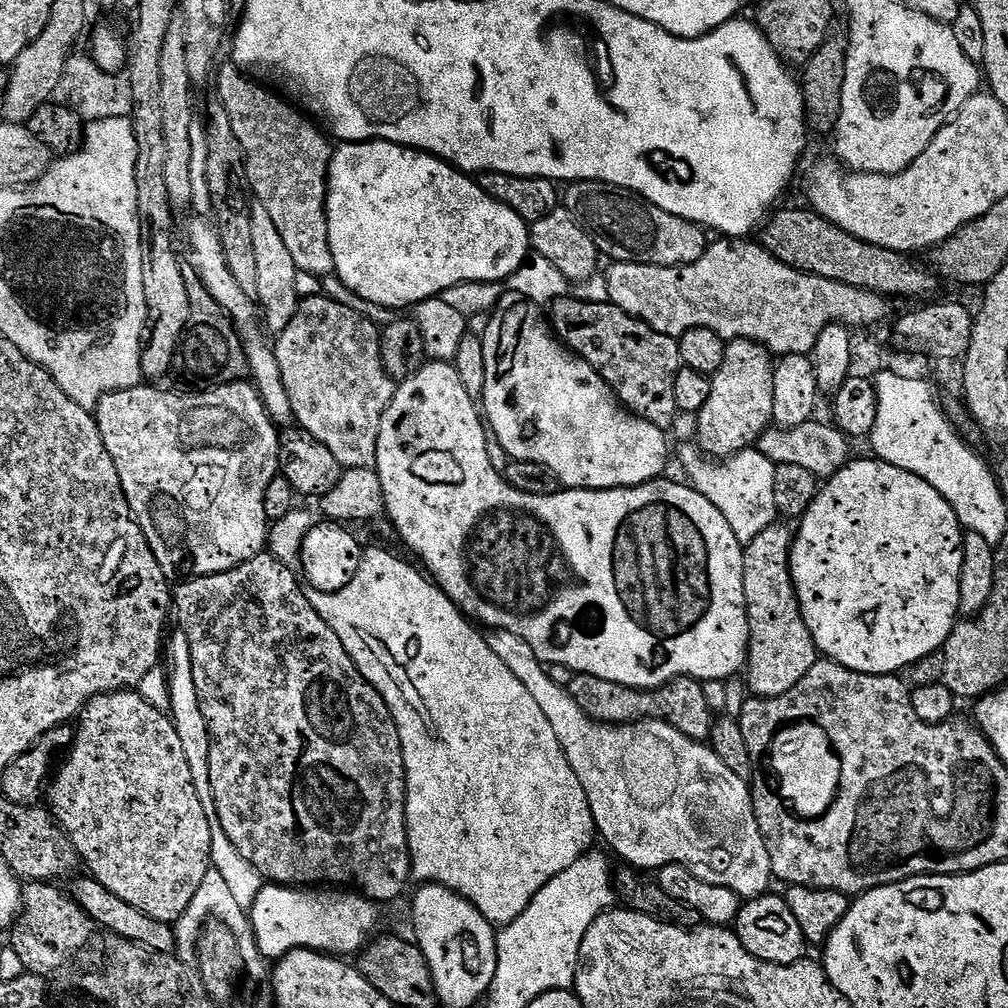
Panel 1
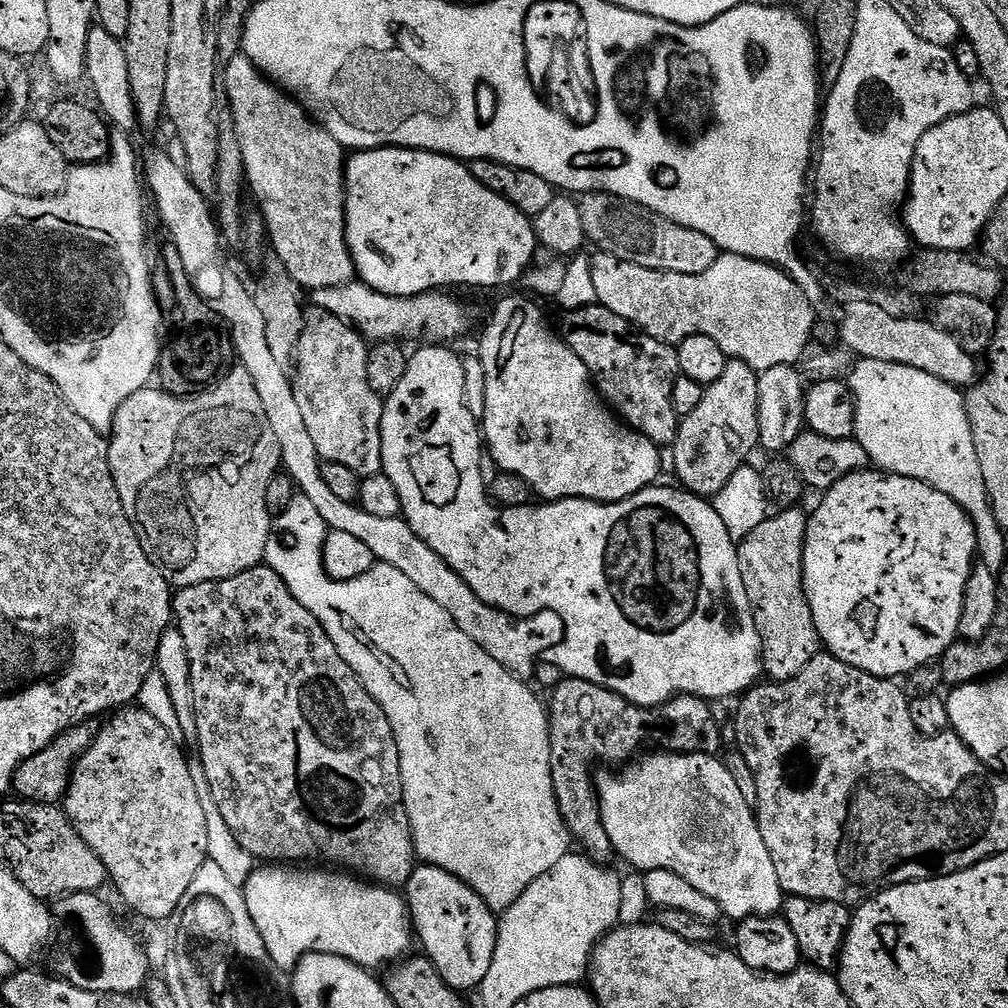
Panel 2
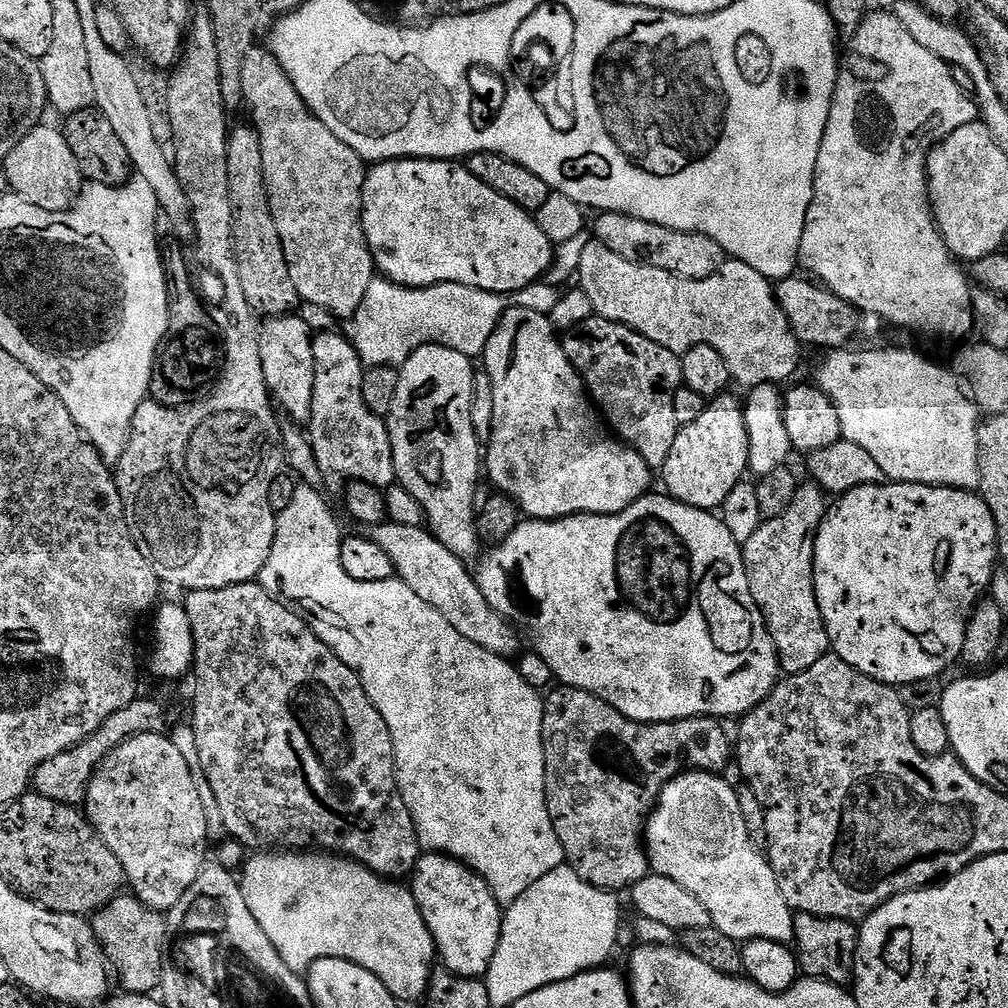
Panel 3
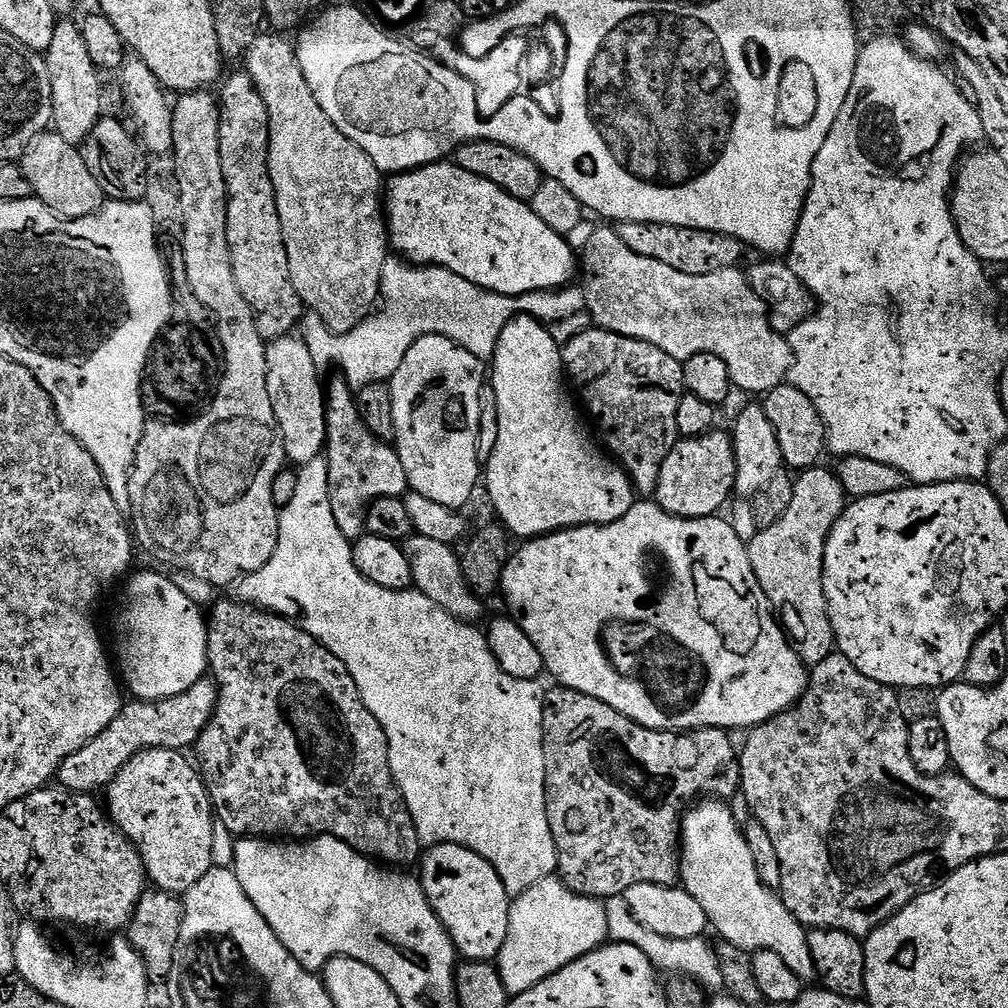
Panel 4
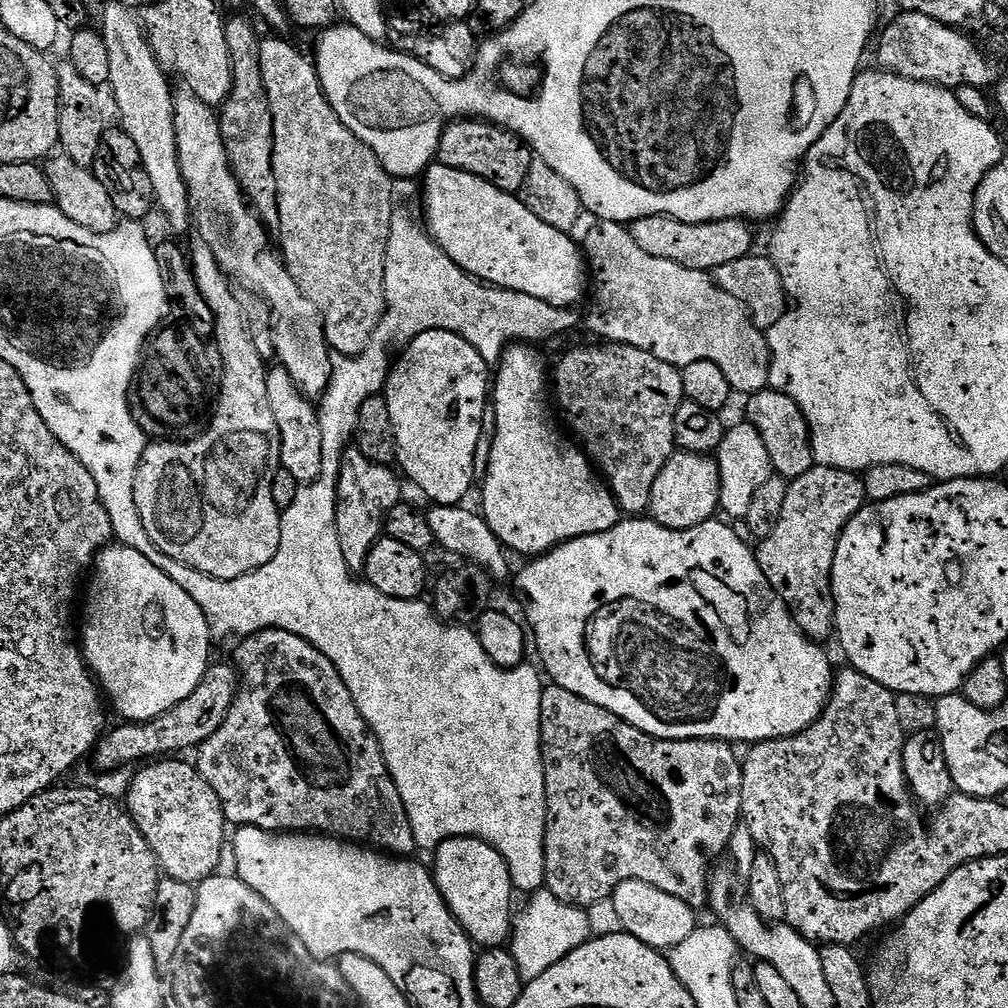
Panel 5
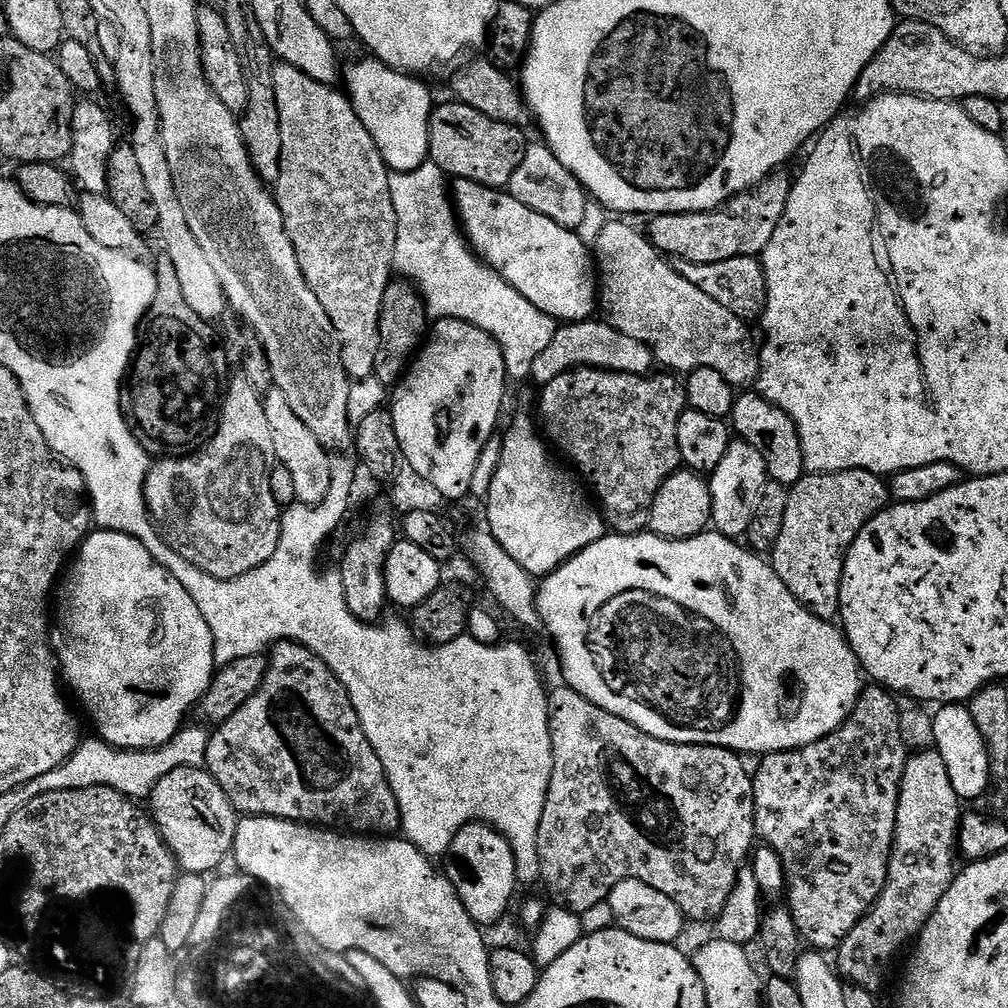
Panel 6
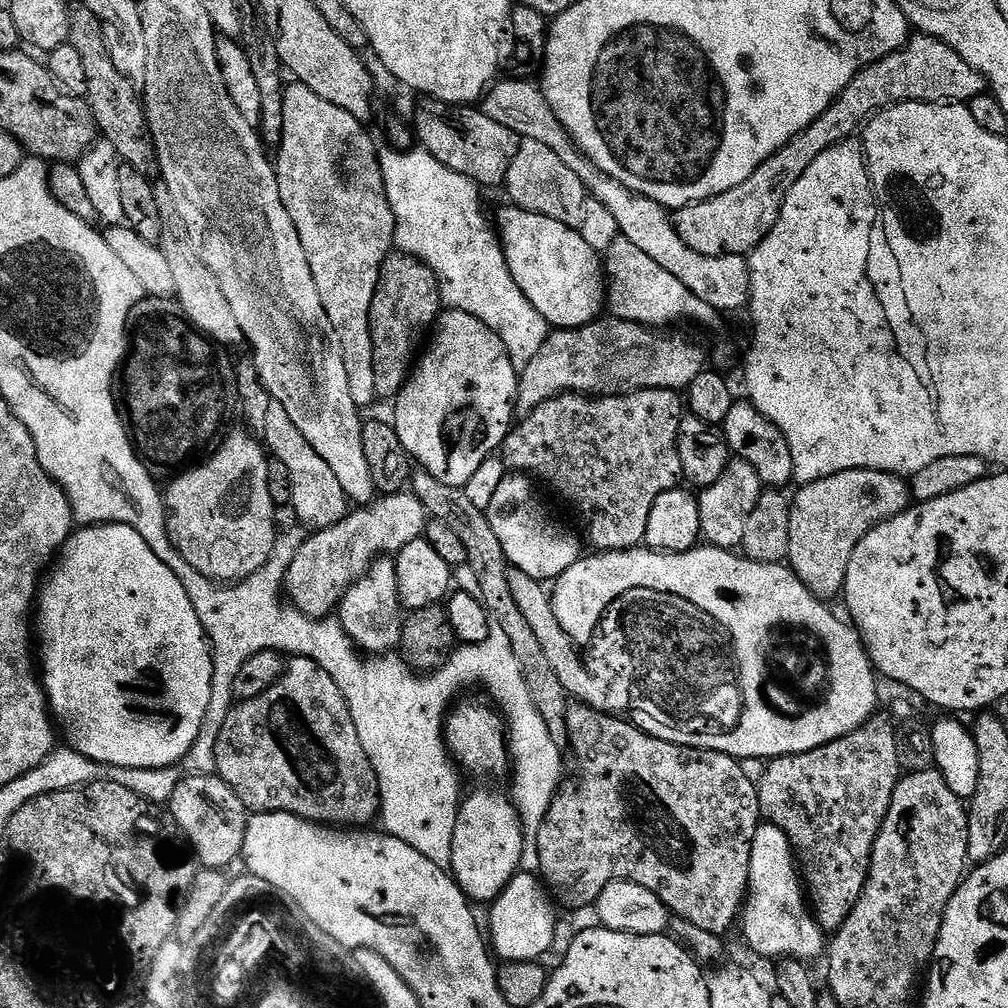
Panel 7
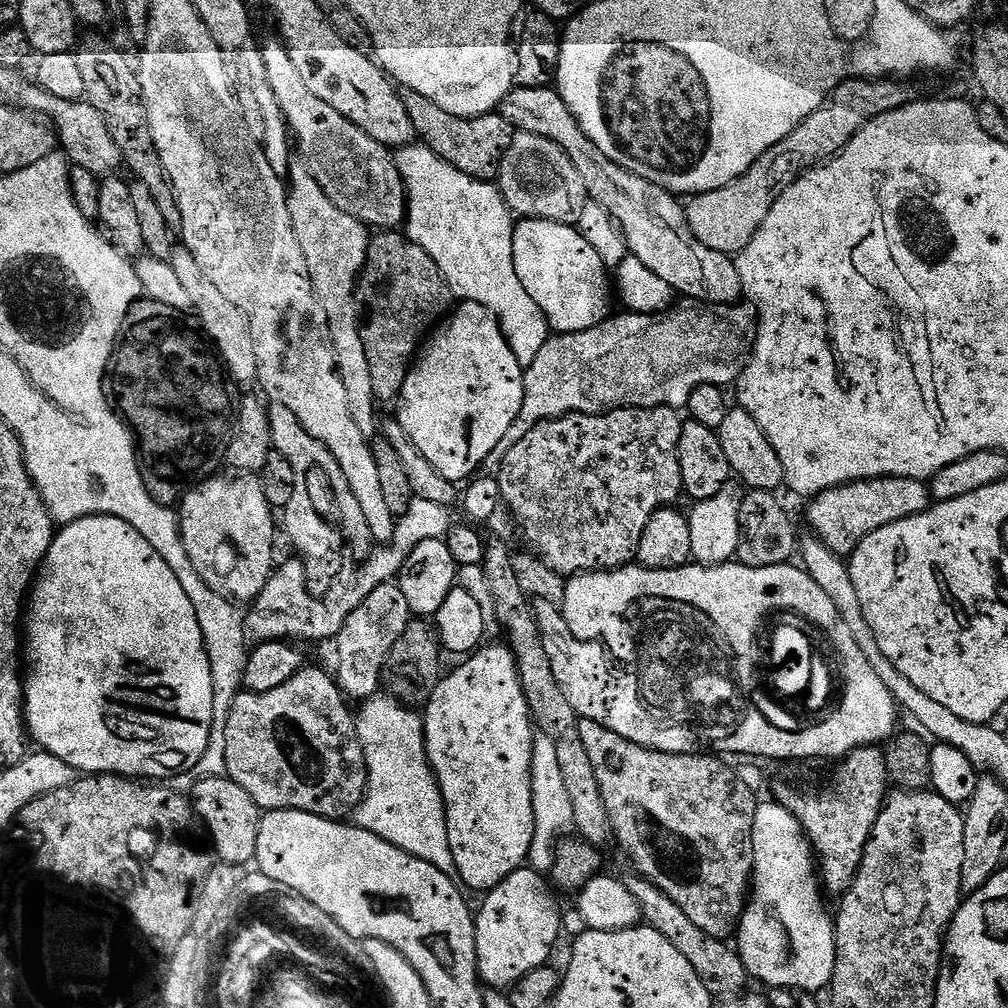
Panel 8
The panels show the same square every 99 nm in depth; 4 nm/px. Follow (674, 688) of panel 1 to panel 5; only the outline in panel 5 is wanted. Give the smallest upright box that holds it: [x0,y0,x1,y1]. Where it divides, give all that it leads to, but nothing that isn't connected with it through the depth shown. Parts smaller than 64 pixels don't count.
[540,683,742,910]

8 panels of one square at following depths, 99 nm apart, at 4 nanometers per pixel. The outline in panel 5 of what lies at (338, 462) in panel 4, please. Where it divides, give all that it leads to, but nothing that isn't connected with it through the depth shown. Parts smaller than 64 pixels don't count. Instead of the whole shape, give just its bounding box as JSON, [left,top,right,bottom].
[336,446,402,574]

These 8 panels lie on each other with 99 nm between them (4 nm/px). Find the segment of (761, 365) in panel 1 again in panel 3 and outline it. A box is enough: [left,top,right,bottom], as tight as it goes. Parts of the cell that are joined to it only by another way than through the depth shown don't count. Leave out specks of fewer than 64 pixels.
[662,394,750,509]

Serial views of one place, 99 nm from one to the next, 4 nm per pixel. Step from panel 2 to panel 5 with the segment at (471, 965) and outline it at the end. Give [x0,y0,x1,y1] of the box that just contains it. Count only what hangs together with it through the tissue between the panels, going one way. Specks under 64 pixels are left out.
[434,836,514,949]

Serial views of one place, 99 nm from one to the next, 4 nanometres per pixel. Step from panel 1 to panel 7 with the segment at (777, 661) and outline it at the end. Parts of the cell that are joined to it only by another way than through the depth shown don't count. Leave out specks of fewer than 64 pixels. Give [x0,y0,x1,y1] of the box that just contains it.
[786,470,910,602]

